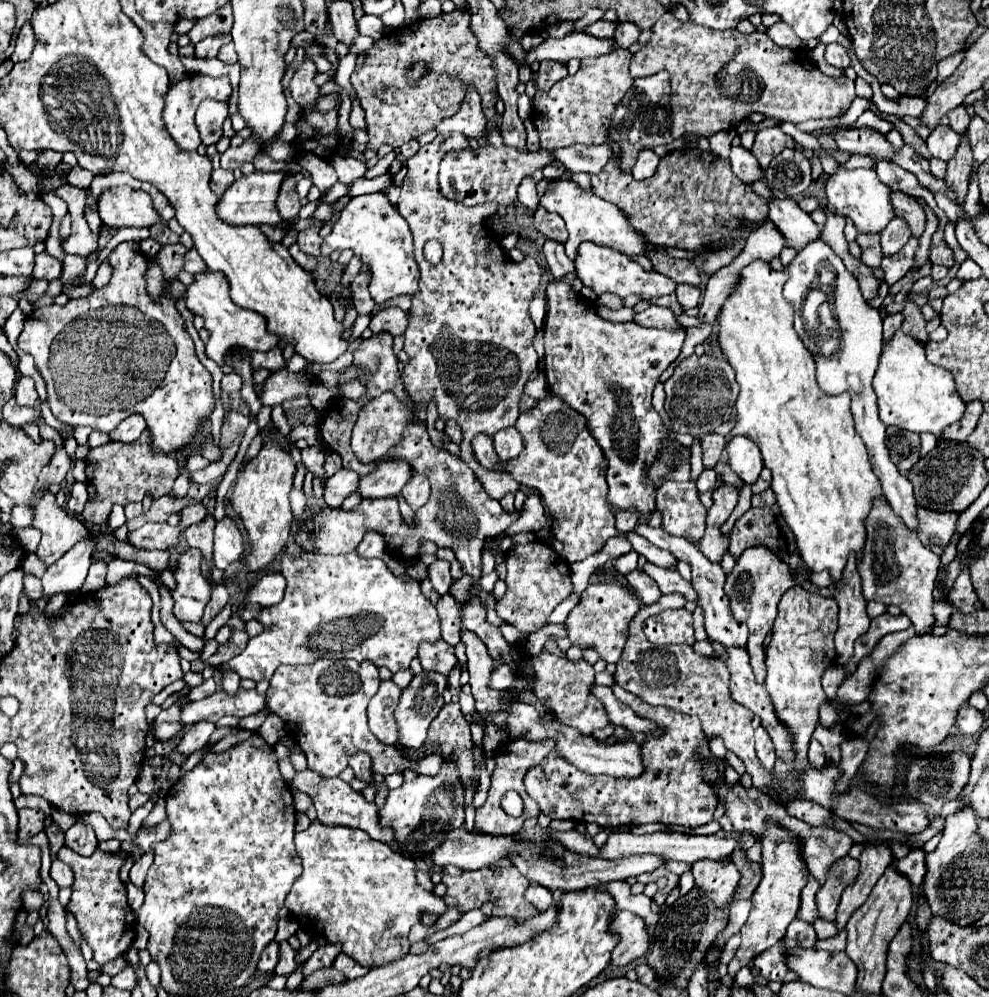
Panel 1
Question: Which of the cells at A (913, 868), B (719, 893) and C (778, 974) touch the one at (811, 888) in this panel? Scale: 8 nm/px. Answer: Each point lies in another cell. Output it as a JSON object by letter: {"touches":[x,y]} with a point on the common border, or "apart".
{"A":"apart","B":"apart","C":"apart"}

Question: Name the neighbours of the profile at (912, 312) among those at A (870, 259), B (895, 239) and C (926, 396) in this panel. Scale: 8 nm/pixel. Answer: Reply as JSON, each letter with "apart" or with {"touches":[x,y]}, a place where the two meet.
{"A":"apart","B":"apart","C":{"touches":[911,336]}}

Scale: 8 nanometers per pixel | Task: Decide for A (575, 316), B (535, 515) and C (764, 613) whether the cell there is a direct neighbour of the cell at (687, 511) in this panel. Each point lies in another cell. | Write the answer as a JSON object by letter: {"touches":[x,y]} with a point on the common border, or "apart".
{"A":{"touches":[654,499]},"B":"apart","C":"apart"}

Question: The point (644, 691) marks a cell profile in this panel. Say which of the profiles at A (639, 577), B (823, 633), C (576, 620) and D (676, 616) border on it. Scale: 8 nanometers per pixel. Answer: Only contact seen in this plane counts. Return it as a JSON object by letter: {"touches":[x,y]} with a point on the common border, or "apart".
{"A":{"touches":[654,603]},"B":{"touches":[774,779]},"C":{"touches":[627,634]},"D":{"touches":[661,645]}}

